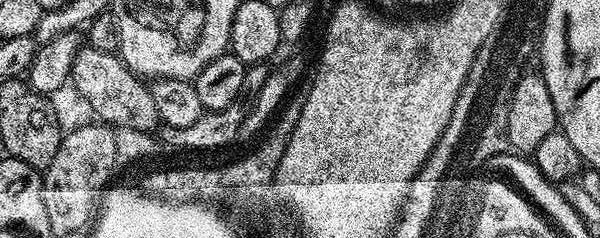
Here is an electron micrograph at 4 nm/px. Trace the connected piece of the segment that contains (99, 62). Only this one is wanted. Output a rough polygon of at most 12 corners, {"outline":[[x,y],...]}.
{"outline":[[81,48],[71,88],[120,131],[161,124],[151,88],[116,53]]}

